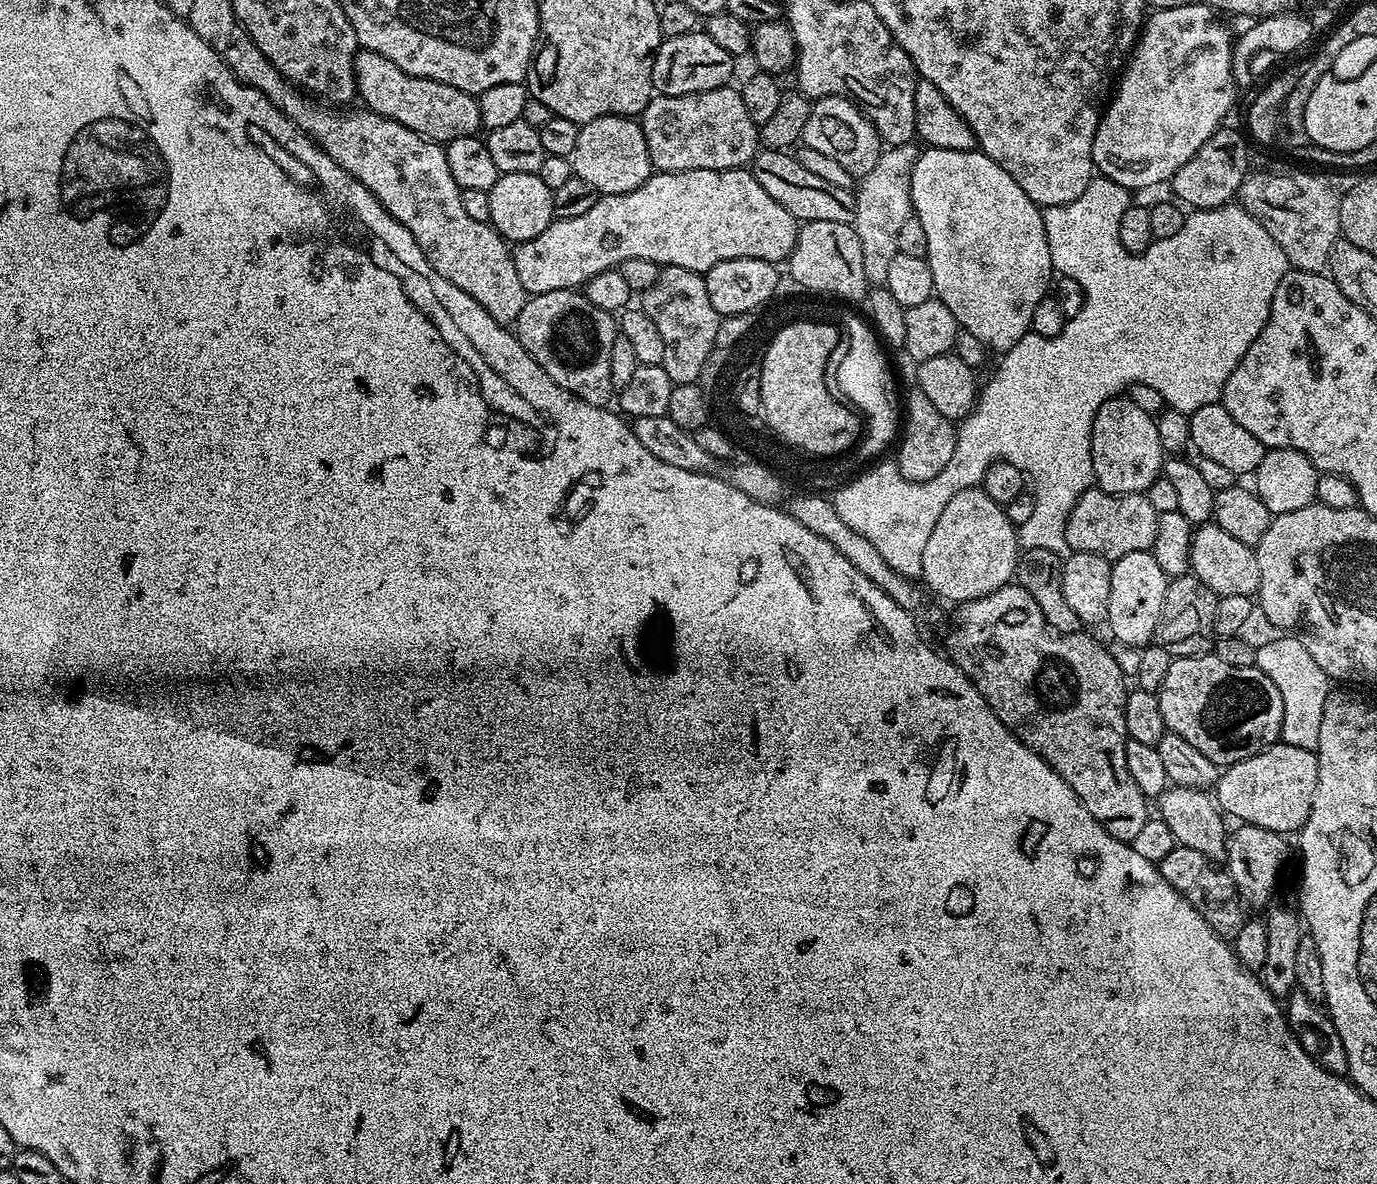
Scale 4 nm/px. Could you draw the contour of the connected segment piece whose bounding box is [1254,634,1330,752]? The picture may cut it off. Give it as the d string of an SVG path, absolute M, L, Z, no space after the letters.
M1276 634L1273 640L1265 644L1257 643L1255 668L1262 670L1274 686L1278 686L1278 694L1282 694L1282 730L1280 740L1290 746L1298 746L1307 752L1315 752L1318 746L1318 730L1322 730L1322 718L1326 698L1330 691L1328 676L1310 658L1310 650L1298 642L1298 638L1291 634Z

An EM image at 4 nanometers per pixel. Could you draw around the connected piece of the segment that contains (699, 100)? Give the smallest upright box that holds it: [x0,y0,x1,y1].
[638,86,761,172]

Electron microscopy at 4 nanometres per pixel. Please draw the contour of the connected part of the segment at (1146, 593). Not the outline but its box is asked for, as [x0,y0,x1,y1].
[1106,552,1169,646]

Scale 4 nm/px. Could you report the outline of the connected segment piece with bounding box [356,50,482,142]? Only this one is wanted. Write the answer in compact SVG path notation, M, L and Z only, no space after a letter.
M357 51L356 91L359 99L364 99L363 107L367 111L390 118L428 140L447 142L477 135L482 128L480 102L473 93L446 86L446 82L434 82L430 78L406 74L406 70L394 66L390 58L382 58L382 54Z

